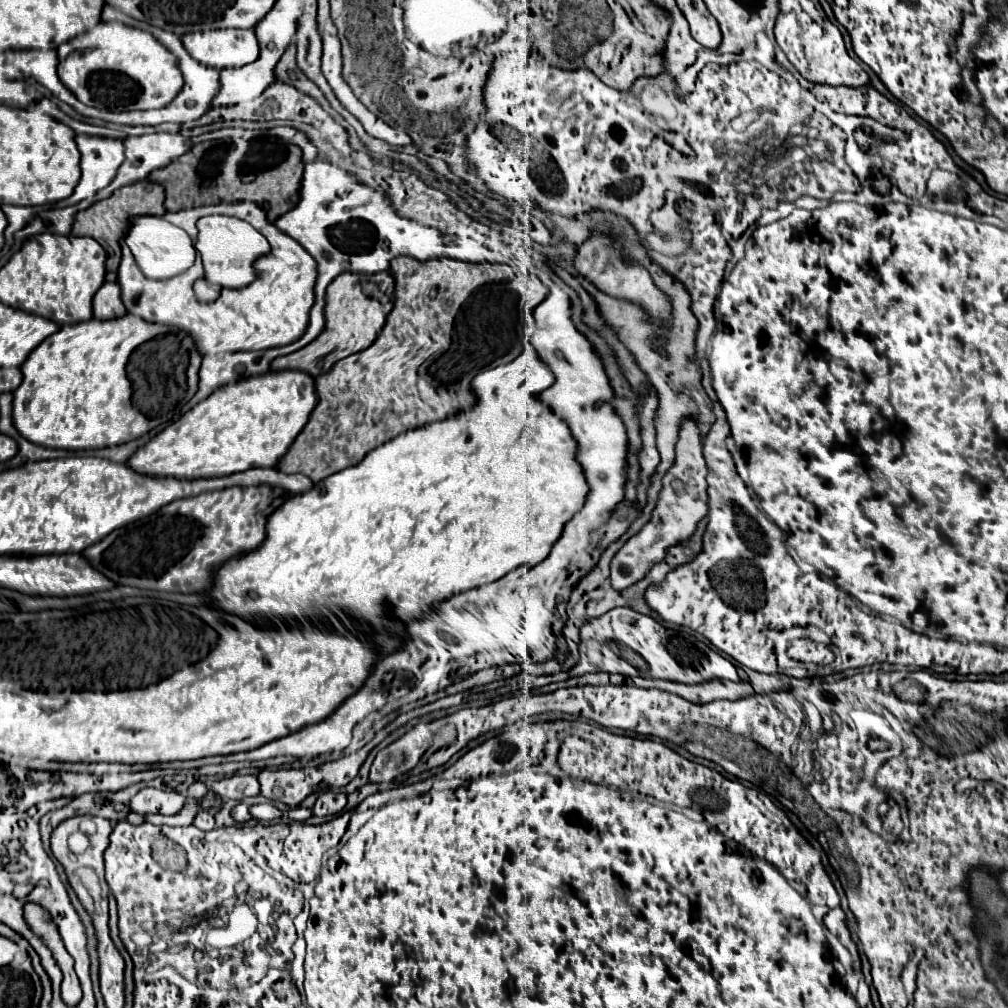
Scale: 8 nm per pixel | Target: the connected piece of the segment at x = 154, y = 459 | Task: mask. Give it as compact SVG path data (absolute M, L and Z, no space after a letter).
M271 371L267 375L249 377L233 385L225 385L209 395L205 401L197 403L195 409L187 411L179 421L171 423L159 435L155 435L147 445L137 449L125 465L135 473L145 473L145 477L175 477L181 481L225 477L237 471L247 471L253 467L275 467L281 455L295 441L299 431L305 427L309 413L315 405L313 377L301 371Z

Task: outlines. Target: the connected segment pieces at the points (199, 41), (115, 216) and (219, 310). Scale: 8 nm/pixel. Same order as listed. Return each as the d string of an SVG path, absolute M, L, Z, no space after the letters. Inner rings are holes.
M205 29L181 35L181 43L195 61L215 69L247 65L259 53L253 29Z
M139 181L139 183L127 185L127 187L121 187L109 199L97 201L89 209L79 211L75 215L75 225L73 225L71 233L77 235L77 237L81 237L81 235L93 237L103 247L109 245L113 249L113 247L117 247L117 241L127 233L127 229L131 225L131 217L137 217L137 215L161 215L163 213L163 197L165 197L163 187L153 183L153 181Z
M227 203L227 205L209 205L209 207L195 207L195 209L183 209L173 213L173 225L179 225L181 229L185 229L189 235L195 237L195 221L205 217L205 215L231 215L231 217L239 217L247 223L251 223L261 235L267 237L271 251L263 257L259 257L255 261L255 281L247 287L241 289L223 289L221 297L213 303L199 303L193 297L193 281L203 277L203 267L197 263L195 267L187 269L185 273L173 277L173 279L163 279L163 281L155 281L155 279L147 279L135 259L133 253L129 251L129 247L123 243L123 257L121 257L121 265L117 271L117 283L121 287L121 301L127 307L127 311L131 315L143 317L149 323L161 323L161 325L171 325L177 327L181 331L187 331L193 341L195 347L201 355L221 355L221 353L237 353L237 351L259 351L259 349L271 349L271 347L283 347L289 345L293 341L297 341L305 329L307 329L307 321L309 321L309 309L313 305L313 285L315 285L315 277L317 277L317 263L315 259L289 235L281 233L273 223L267 221L265 211L253 203Z

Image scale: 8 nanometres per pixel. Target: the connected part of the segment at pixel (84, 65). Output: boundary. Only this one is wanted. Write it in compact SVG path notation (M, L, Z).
M99 21L93 29L57 47L57 73L61 83L85 105L105 111L161 109L181 91L181 71L175 57L141 29L117 21Z

